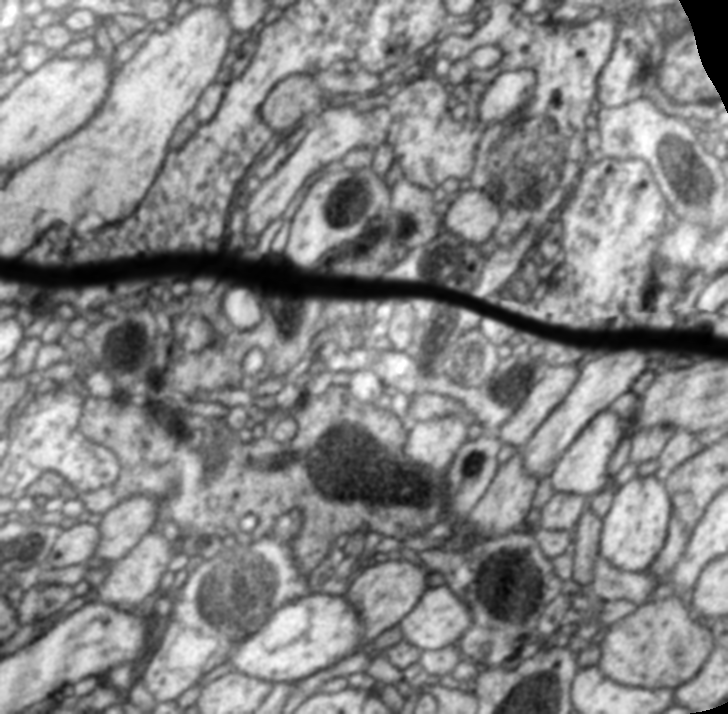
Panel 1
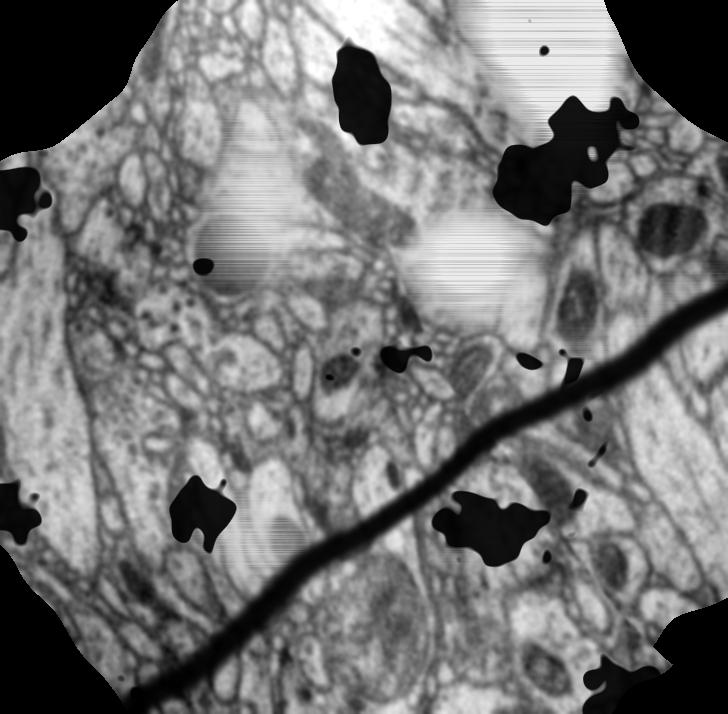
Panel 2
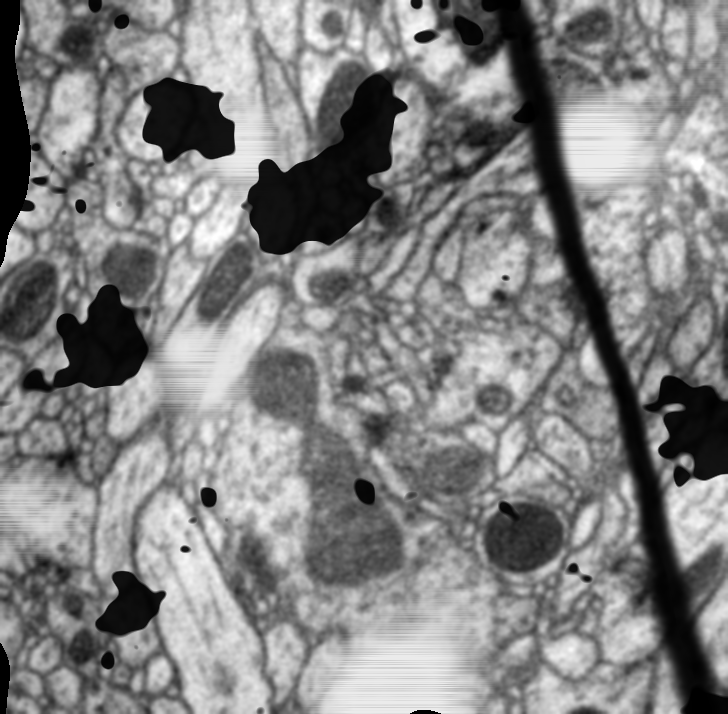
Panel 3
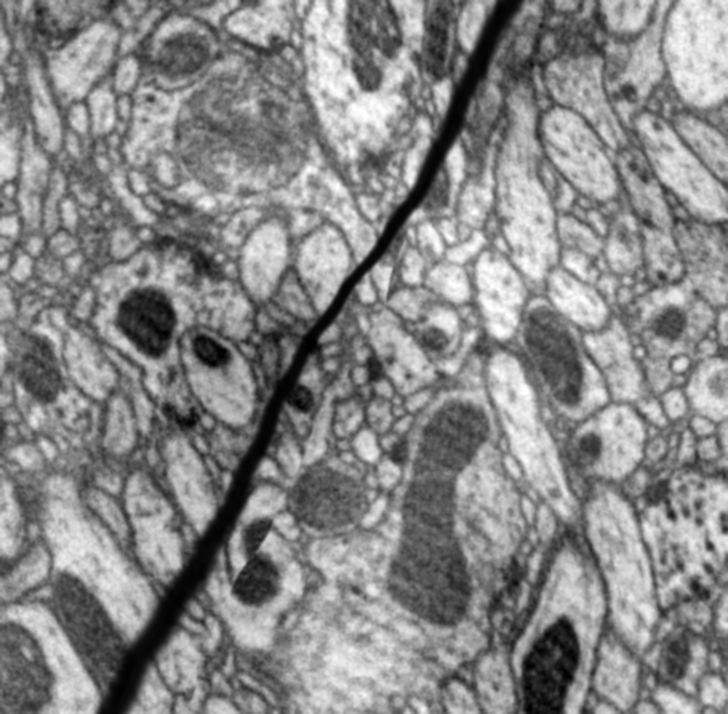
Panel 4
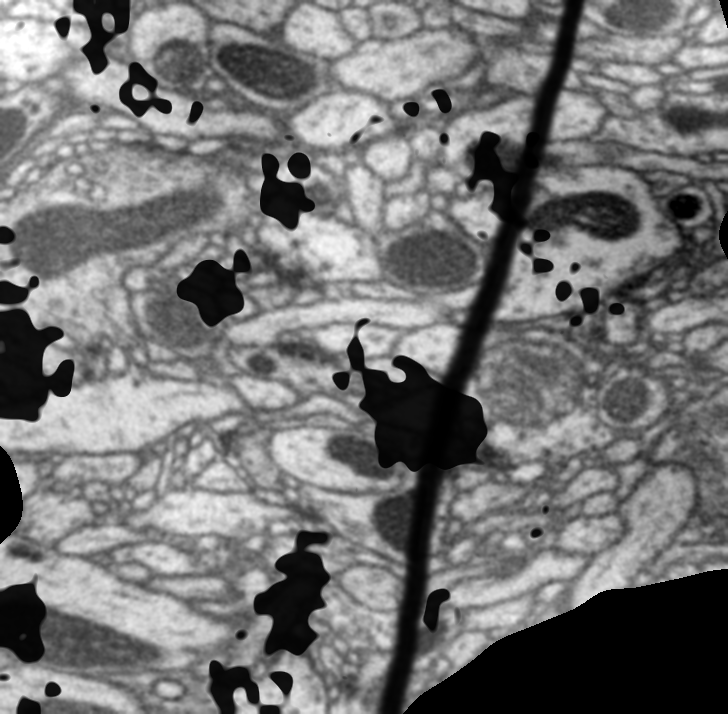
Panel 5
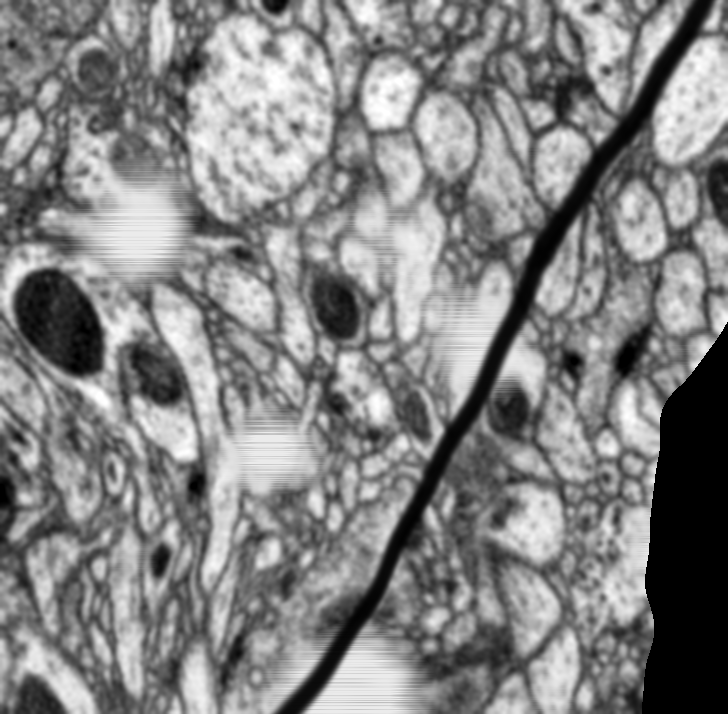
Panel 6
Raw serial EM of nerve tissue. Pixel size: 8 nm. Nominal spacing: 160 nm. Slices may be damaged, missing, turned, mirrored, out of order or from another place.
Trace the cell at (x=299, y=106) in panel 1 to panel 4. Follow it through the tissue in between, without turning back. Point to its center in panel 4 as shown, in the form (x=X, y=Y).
(x=90, y=371)

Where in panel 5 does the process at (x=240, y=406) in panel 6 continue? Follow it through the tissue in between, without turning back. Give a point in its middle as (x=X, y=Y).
(x=258, y=394)

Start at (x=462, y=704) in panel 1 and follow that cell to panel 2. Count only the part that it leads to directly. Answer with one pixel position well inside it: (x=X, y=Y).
(x=685, y=136)

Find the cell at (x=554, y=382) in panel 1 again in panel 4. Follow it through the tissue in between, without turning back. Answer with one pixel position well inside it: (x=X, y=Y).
(x=499, y=293)

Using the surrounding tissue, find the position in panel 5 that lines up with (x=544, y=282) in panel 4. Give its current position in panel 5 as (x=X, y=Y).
(x=367, y=59)

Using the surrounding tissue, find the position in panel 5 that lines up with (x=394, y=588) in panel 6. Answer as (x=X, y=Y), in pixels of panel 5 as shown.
(x=69, y=175)

